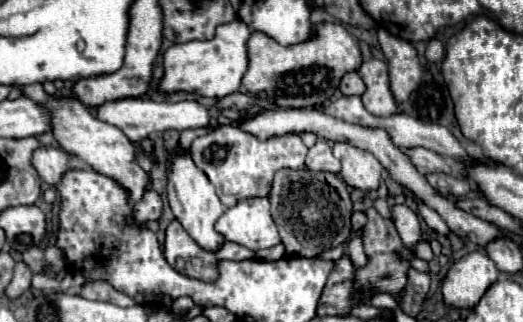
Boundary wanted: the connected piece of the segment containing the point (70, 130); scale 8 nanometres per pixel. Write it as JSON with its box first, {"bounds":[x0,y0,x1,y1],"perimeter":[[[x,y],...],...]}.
{"bounds":[22,84,150,204],"perimeter":[[[30,84],[26,88],[22,88],[24,96],[32,98],[34,102],[46,106],[52,110],[52,132],[54,138],[58,140],[58,144],[70,152],[76,154],[80,160],[84,160],[92,170],[114,178],[118,184],[122,184],[128,194],[130,194],[130,202],[136,204],[142,200],[144,192],[148,190],[150,184],[150,176],[148,172],[144,172],[138,162],[136,162],[136,148],[134,144],[126,138],[126,134],[122,130],[118,130],[116,126],[110,126],[106,122],[100,122],[86,106],[82,106],[78,100],[74,98],[56,98],[56,96],[48,96],[42,88],[42,84]]]}

